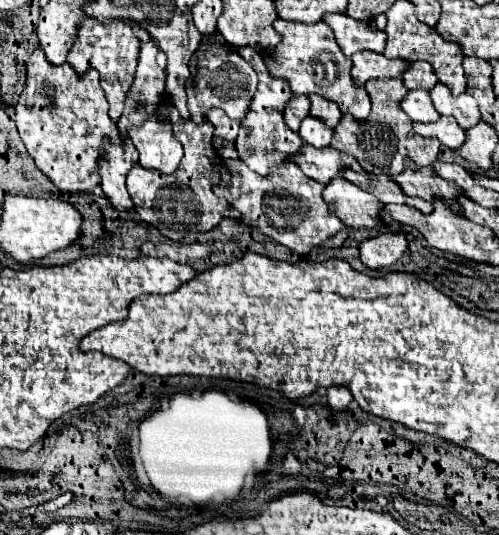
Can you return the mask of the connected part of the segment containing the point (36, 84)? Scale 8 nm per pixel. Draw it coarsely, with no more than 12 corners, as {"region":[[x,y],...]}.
{"region":[[32,52],[16,126],[52,182],[100,184],[122,144],[100,74]]}

